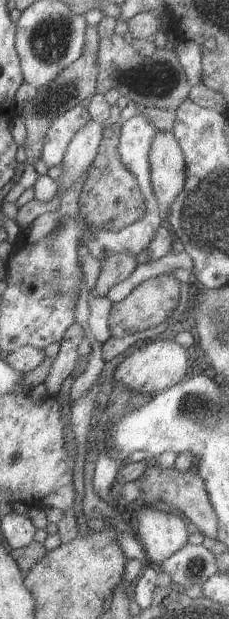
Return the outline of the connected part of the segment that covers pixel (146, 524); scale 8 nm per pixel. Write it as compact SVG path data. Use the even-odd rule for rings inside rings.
M143 504L139 511L131 514L131 519L137 530L136 539L148 562L158 565L187 543L183 519L169 511L162 511L159 506Z

